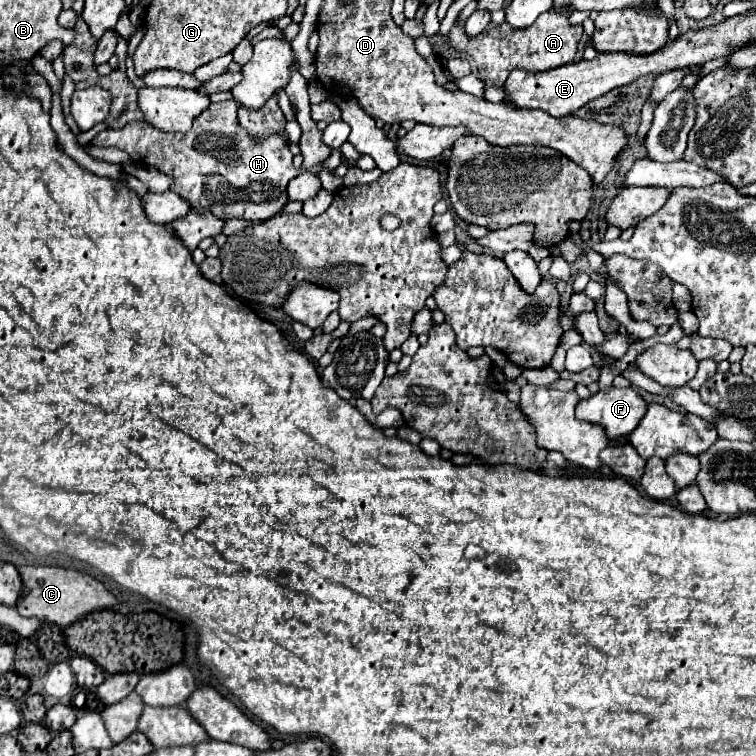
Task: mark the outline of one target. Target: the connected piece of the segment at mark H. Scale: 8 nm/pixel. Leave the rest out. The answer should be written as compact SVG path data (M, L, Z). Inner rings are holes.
M235 101L211 103L211 107L193 121L187 133L165 133L145 121L127 123L123 129L105 129L97 133L91 145L117 147L129 153L135 163L139 155L143 155L145 163L173 177L171 191L185 197L195 209L209 209L225 221L269 219L287 203L285 187L289 179L303 173L303 169L293 169L293 153L285 137L271 135L263 141L251 141L237 123L237 110ZM173 151L177 151L177 155L173 155Z

